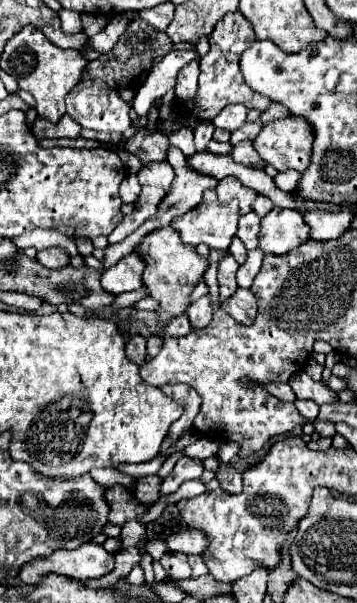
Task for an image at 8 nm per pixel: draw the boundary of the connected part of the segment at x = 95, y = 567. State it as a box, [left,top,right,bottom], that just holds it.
[20,542,114,586]

